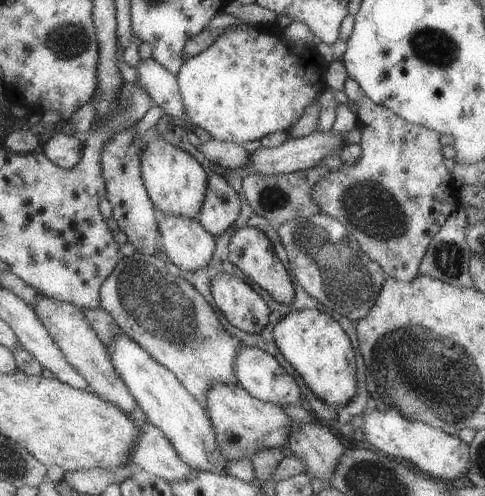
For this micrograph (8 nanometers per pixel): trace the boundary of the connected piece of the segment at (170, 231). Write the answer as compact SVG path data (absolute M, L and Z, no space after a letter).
M158 213L161 250L169 260L189 272L205 268L215 252L215 237L195 220Z

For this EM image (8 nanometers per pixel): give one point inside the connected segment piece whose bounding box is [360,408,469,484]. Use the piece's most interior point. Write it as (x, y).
(439, 455)

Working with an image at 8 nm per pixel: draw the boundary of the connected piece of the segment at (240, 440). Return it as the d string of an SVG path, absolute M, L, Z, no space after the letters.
M215 382L205 392L205 412L215 432L215 444L225 458L225 462L250 459L255 452L265 448L279 448L287 442L291 428L291 418L283 410L269 402L251 396L242 386L236 384L219 384Z

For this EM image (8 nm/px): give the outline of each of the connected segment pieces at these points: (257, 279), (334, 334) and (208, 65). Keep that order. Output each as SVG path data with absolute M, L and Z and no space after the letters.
M249 226L239 228L229 241L228 259L233 266L236 266L245 274L248 282L257 285L261 290L265 290L277 304L285 304L285 306L291 304L291 300L294 297L291 278L289 278L289 274L287 274L283 264L273 253L271 242L267 240L265 234L261 234L261 230L249 228Z
M291 310L272 330L273 340L283 356L283 363L295 369L301 385L337 411L357 394L356 362L349 338L334 315L326 310Z
M277 22L274 24L267 23L266 25L246 25L237 26L232 29L227 29L224 31L219 38L215 38L215 42L198 52L192 57L186 57L183 64L179 68L179 72L176 74L177 86L179 89L179 94L181 95L181 104L183 104L183 110L191 122L191 126L195 128L201 128L205 130L215 140L232 142L240 145L242 142L247 142L248 140L258 140L265 136L266 134L271 134L273 132L283 132L289 130L291 126L298 120L298 117L303 114L303 110L311 104L317 104L317 99L320 93L325 89L324 84L324 72L328 65L315 51L315 49L307 48L303 46L303 41L296 40L291 41L284 38L282 35L282 30Z

